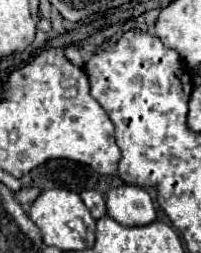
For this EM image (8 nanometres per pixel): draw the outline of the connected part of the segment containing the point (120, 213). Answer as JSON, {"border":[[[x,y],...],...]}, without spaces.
{"border":[[[120,185],[108,191],[106,211],[120,225],[148,225],[156,219],[150,195],[136,185]]]}

